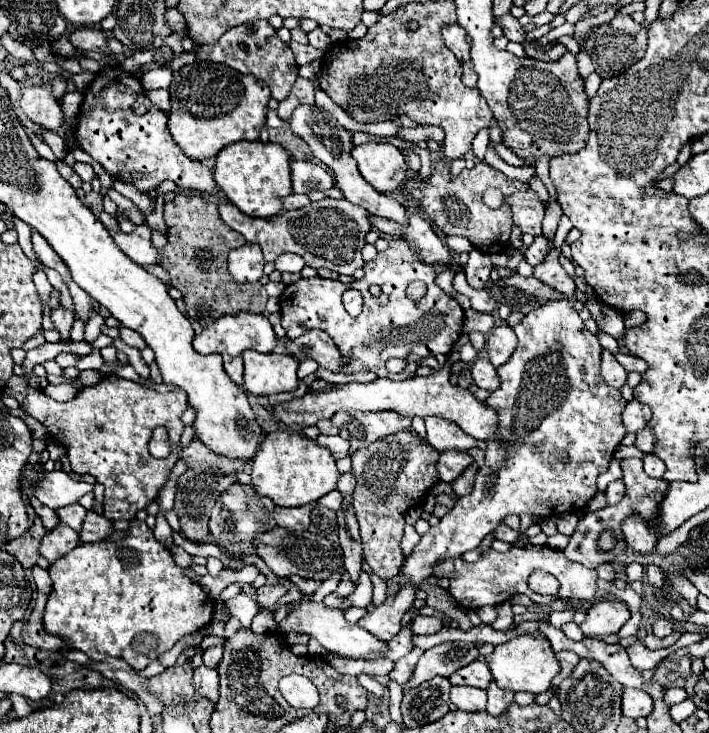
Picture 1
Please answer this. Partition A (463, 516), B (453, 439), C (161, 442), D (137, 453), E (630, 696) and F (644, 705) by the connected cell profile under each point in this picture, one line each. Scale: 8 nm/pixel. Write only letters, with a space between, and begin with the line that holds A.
A
B
C
D
E F

